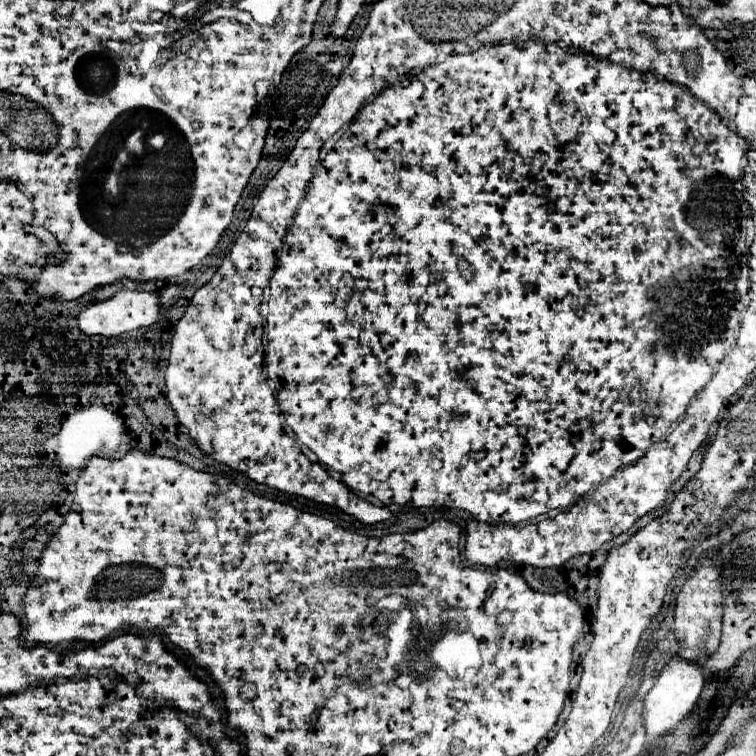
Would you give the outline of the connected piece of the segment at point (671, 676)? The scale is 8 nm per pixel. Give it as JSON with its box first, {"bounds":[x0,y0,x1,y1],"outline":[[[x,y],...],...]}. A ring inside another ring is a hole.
{"bounds":[644,658,704,742],"outline":[[[674,658],[662,668],[656,684],[646,694],[646,700],[644,700],[646,736],[650,742],[664,736],[668,730],[672,730],[694,708],[696,700],[700,698],[702,686],[704,686],[704,676],[702,676],[702,666],[698,662]]]}

